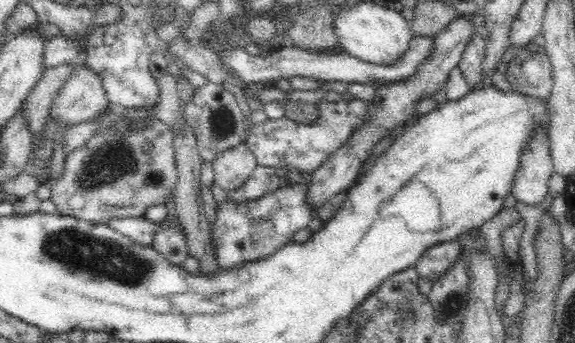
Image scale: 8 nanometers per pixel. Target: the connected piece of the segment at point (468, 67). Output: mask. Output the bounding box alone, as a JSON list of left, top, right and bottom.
[459,32,486,90]

